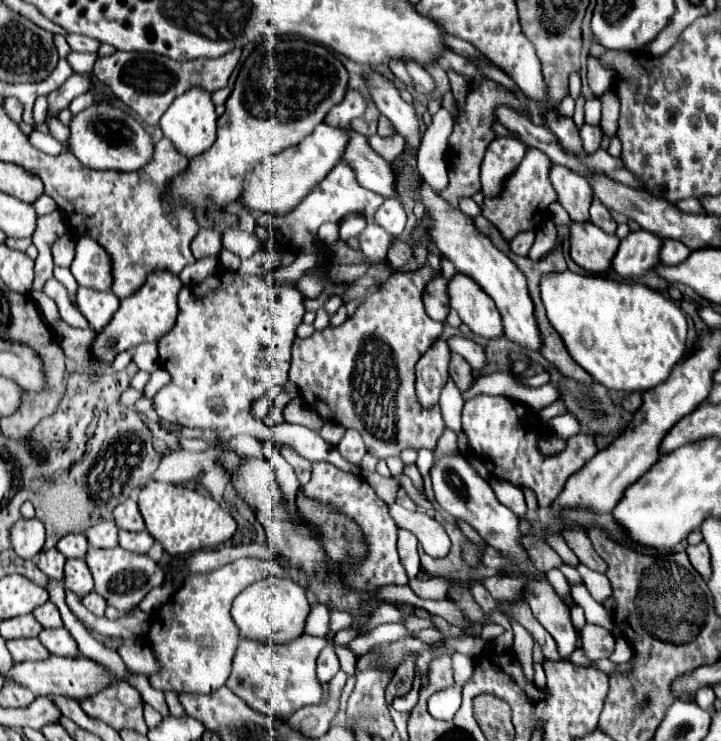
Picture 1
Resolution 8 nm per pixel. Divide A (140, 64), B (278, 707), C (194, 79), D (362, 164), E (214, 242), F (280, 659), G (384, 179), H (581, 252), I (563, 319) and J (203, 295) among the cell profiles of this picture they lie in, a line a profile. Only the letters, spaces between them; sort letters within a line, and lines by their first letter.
A C
B F
D G
E
H
I
J

